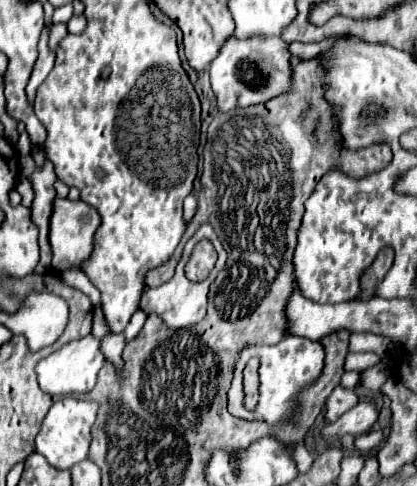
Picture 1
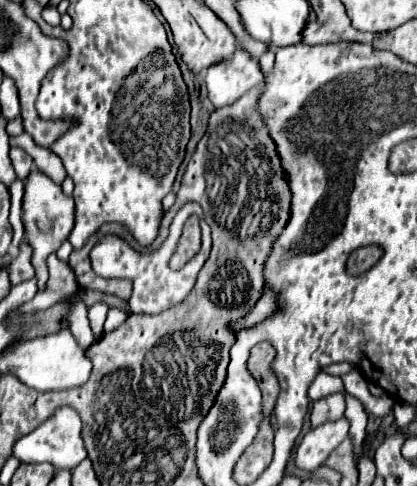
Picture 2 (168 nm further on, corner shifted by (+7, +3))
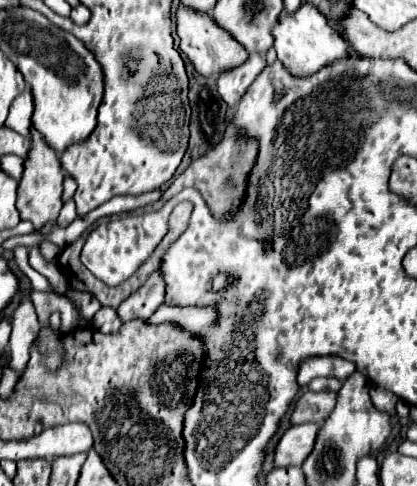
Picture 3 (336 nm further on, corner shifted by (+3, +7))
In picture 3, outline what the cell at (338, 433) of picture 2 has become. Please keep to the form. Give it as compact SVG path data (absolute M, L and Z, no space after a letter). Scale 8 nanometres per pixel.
M300 424L284 432L276 446L274 466L300 466L312 454L320 424Z

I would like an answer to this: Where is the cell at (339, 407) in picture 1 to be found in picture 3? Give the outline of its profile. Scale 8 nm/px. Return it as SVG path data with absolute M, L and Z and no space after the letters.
M306 392L296 402L296 410L290 418L292 424L304 422L324 422L336 404L334 392Z

